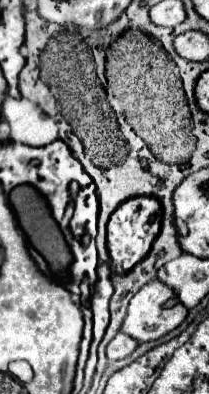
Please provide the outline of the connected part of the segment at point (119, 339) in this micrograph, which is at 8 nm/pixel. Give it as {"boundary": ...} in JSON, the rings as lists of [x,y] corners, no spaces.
{"boundary":[[[117,333],[117,335],[109,341],[109,345],[107,345],[107,359],[109,359],[109,361],[125,359],[125,357],[129,357],[129,355],[135,351],[137,345],[139,345],[139,343],[137,343],[135,339],[131,339],[129,335]]]}

